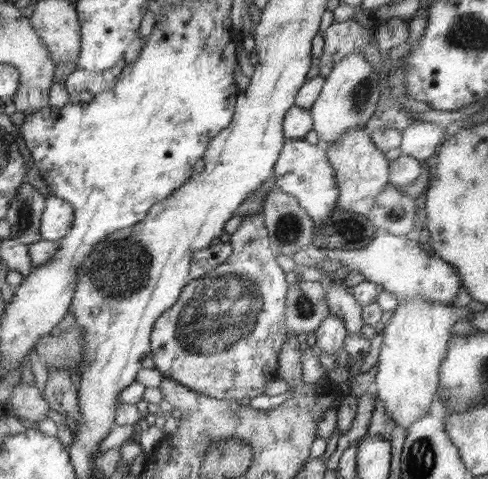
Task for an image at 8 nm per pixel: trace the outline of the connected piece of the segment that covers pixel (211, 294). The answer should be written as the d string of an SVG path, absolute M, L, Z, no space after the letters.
M263 212L259 215L247 216L234 234L226 237L232 247L231 257L206 274L203 280L191 280L184 289L180 300L173 304L156 322L152 332L152 360L157 369L164 377L176 380L177 383L193 389L193 392L203 393L205 396L216 397L219 400L236 400L242 398L261 398L265 397L266 385L270 380L278 377L279 353L285 344L285 292L288 292L288 283L286 282L286 272L280 268L277 263L275 250L271 248L271 240L268 236Z

